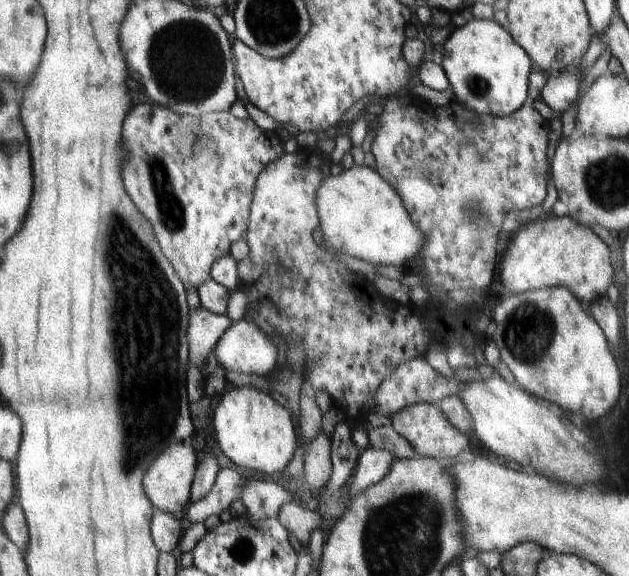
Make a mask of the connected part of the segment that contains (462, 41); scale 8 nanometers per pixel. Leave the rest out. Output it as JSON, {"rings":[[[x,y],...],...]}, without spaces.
{"rings":[[[473,18],[464,26],[453,29],[439,52],[442,54],[442,68],[450,80],[449,90],[454,93],[456,101],[467,109],[503,117],[517,112],[522,105],[532,100],[529,99],[529,75],[533,71],[534,58],[514,40],[506,26],[494,19],[487,21]]]}

